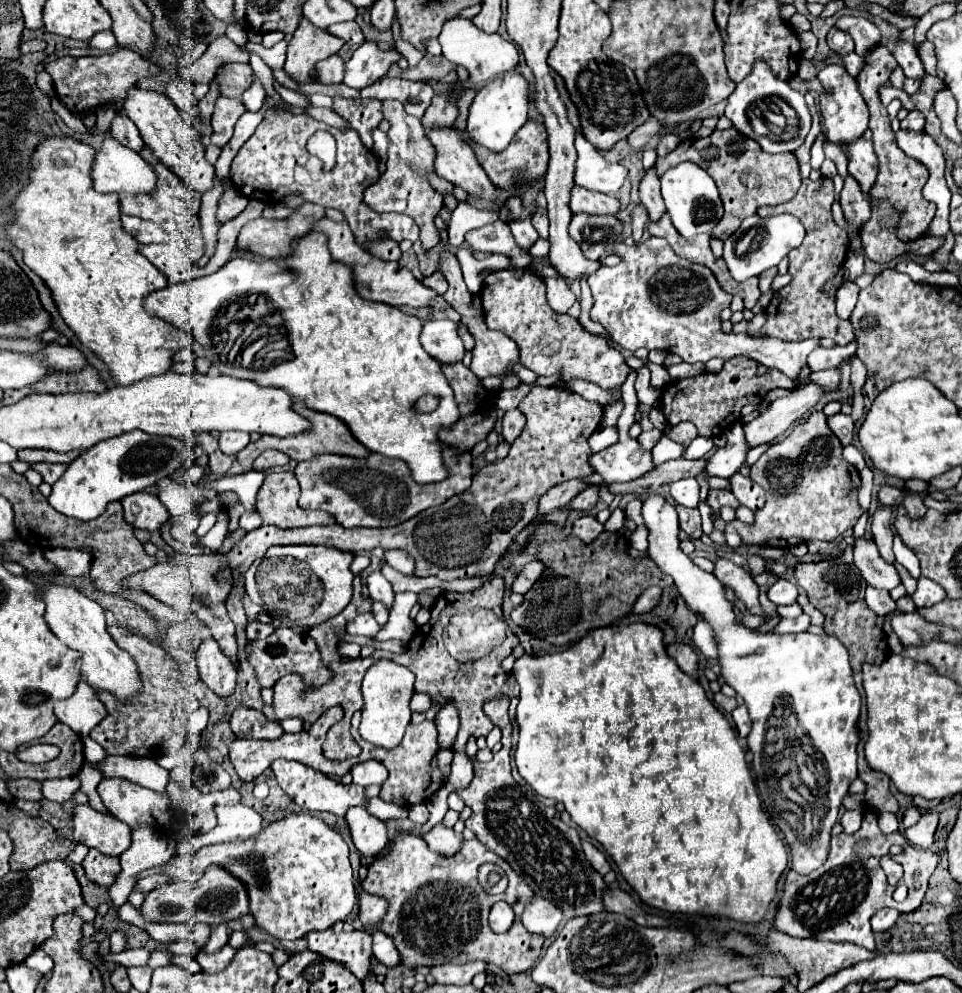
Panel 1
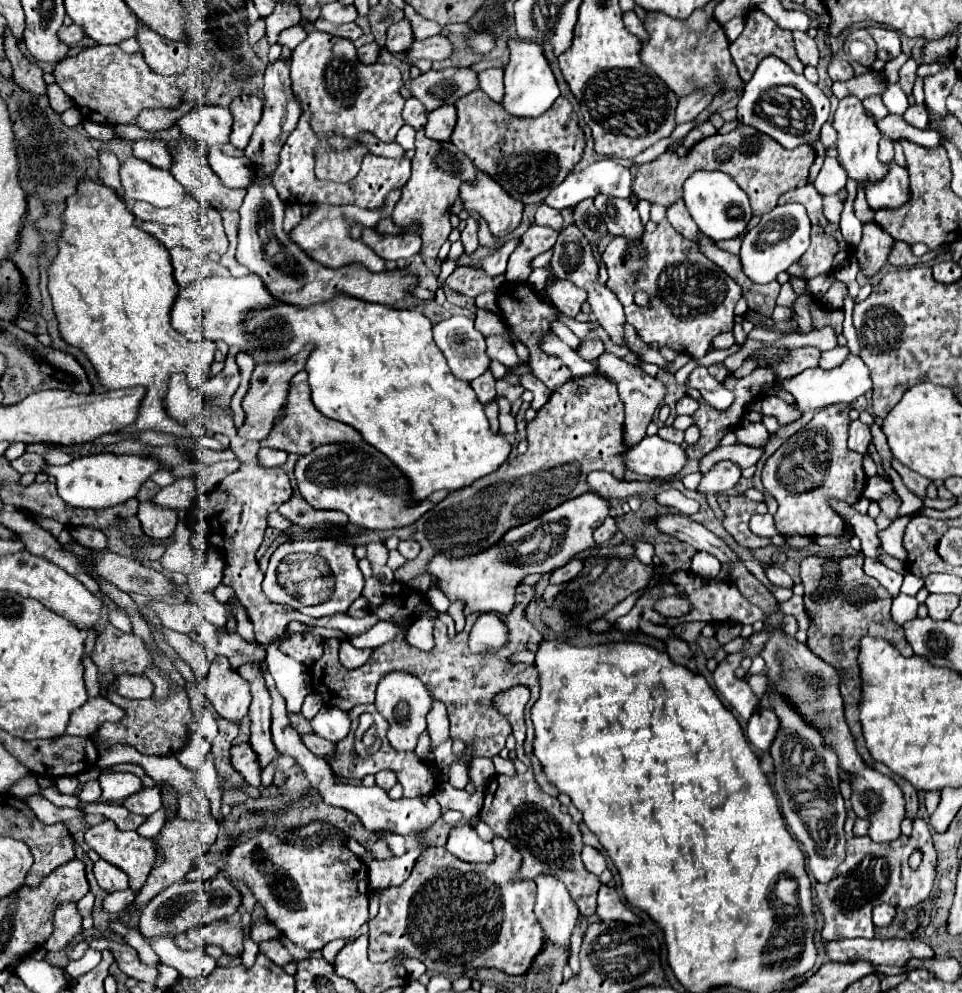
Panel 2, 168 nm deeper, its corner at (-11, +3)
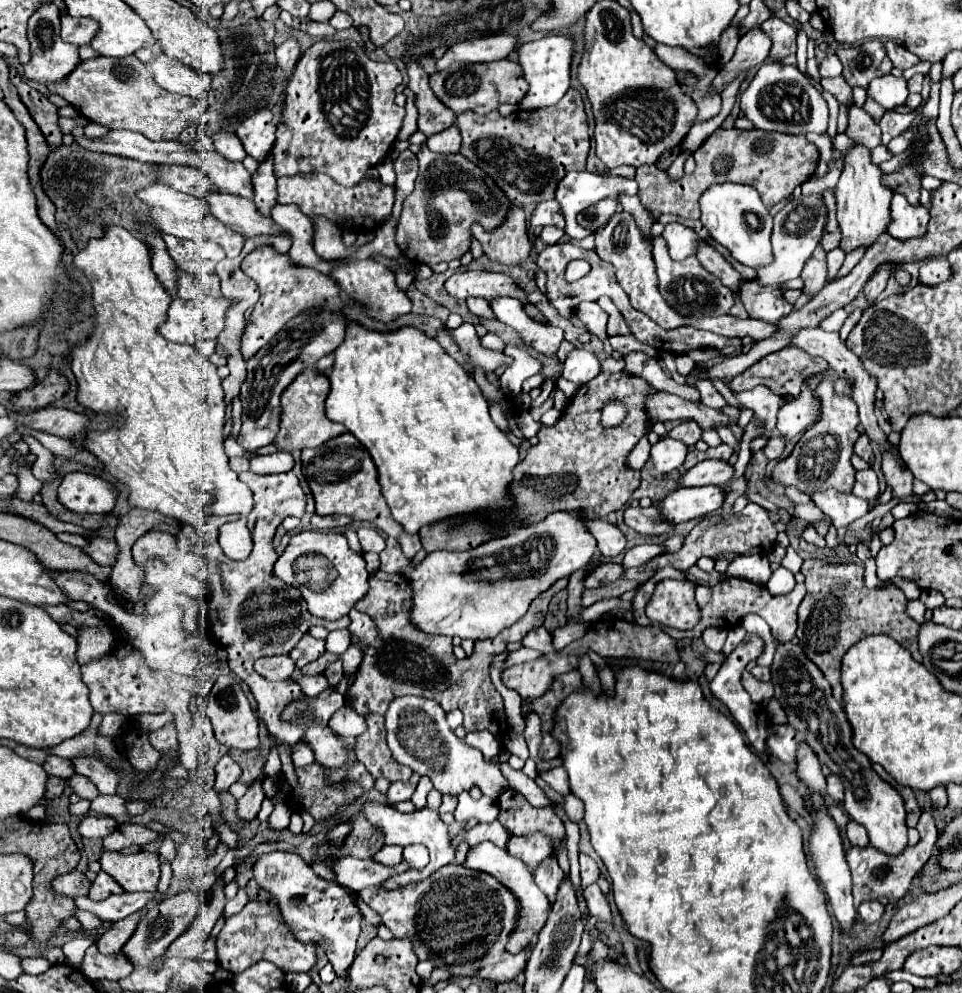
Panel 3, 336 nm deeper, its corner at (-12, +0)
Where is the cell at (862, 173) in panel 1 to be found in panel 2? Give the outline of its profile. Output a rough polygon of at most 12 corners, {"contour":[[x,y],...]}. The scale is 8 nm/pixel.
{"contour":[[896,160],[888,176],[864,188],[872,210],[908,202],[908,172]]}

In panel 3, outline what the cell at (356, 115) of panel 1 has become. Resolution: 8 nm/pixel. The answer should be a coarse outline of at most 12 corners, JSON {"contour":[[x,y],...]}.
{"contour":[[317,41],[285,87],[275,175],[357,185],[405,117],[403,75]]}

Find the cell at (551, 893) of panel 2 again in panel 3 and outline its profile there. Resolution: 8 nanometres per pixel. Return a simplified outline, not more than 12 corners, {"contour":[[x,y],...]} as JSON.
{"contour":[[553,855],[535,867],[537,887],[555,901],[565,875]]}

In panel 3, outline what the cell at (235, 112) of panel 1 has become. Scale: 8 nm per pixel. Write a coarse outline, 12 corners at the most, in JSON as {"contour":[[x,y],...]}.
{"contour":[[271,109],[239,123],[247,155],[263,163],[275,143]]}

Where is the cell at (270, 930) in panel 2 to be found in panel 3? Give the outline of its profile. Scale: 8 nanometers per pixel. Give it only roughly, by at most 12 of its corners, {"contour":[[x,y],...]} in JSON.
{"contour":[[249,901],[216,939],[233,975],[257,961],[309,973],[317,943],[301,943],[277,905]]}

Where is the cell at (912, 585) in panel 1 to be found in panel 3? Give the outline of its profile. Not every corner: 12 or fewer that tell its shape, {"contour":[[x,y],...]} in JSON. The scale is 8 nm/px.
{"contour":[[923,591],[921,601],[929,609],[943,605],[945,597],[939,591]]}

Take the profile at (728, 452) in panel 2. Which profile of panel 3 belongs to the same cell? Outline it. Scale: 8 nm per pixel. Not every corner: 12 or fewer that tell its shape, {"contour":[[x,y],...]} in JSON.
{"contour":[[701,461],[679,477],[679,487],[723,485],[733,477],[725,461]]}

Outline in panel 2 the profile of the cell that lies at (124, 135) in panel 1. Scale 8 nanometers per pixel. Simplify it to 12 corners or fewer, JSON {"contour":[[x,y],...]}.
{"contour":[[164,140],[134,142],[136,158],[168,170],[172,156]]}

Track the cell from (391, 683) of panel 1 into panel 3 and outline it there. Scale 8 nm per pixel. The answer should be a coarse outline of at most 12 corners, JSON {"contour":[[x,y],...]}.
{"contour":[[399,697],[385,725],[393,759],[443,795],[509,787],[425,697]]}

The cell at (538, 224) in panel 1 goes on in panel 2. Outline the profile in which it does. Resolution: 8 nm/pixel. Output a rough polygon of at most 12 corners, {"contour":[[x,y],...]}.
{"contour":[[542,204],[536,210],[536,224],[562,230],[558,210]]}

